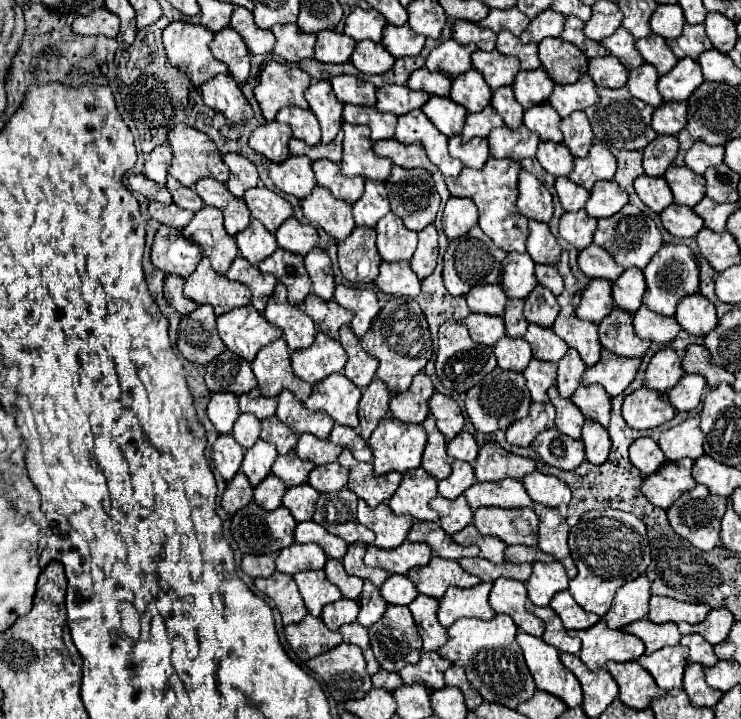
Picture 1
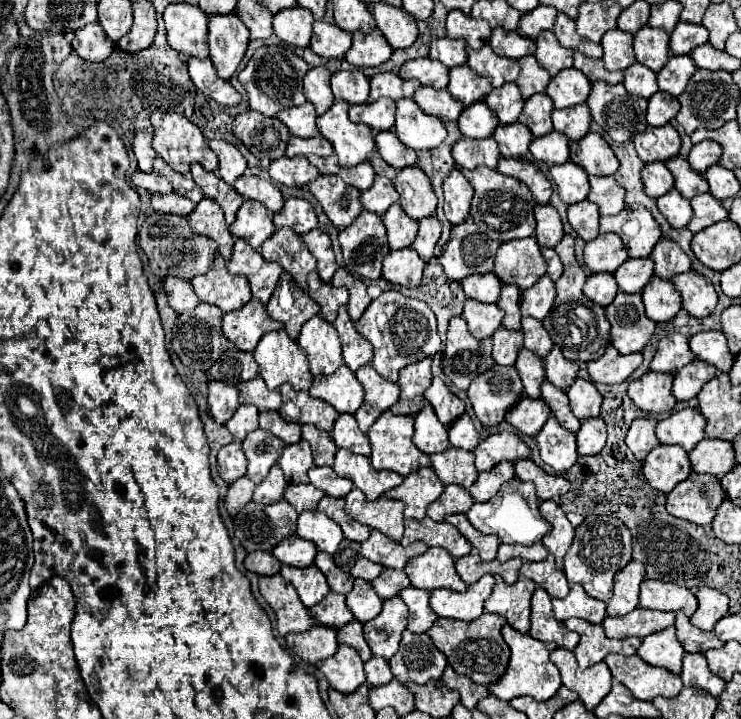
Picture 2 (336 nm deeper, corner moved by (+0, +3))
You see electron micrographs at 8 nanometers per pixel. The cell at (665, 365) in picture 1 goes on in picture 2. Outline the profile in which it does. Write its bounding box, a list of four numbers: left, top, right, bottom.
[649,333,693,373]

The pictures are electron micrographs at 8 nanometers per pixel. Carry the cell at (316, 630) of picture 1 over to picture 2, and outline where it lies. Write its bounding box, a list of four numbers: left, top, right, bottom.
[285,625,337,663]

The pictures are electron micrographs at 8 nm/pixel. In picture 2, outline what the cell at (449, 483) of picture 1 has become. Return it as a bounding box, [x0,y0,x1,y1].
[429,449,477,489]

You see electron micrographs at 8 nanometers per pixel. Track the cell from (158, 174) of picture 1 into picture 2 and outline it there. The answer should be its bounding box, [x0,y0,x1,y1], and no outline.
[133,131,157,173]

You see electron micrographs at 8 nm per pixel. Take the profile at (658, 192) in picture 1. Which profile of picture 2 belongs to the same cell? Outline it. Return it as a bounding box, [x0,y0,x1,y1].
[641,163,673,199]

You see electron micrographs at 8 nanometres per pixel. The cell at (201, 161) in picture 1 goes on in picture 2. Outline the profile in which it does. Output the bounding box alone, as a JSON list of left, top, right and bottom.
[151,111,217,173]

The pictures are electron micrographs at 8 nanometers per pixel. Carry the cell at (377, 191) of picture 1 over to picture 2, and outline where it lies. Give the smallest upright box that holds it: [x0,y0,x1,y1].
[361,175,399,215]

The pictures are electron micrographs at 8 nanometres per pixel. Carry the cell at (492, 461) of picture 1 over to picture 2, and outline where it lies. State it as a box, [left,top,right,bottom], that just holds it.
[475,433,529,471]

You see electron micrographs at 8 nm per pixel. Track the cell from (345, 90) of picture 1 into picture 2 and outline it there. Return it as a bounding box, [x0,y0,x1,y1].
[331,71,369,105]

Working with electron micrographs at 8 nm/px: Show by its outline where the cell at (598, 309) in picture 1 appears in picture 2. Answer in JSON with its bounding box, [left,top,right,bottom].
[583,273,617,307]

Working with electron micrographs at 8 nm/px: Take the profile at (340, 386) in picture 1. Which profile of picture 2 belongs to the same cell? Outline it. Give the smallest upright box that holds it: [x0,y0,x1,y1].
[309,365,363,415]

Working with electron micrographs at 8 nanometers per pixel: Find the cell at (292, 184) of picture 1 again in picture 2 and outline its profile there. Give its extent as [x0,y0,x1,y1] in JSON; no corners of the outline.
[269,157,319,187]

